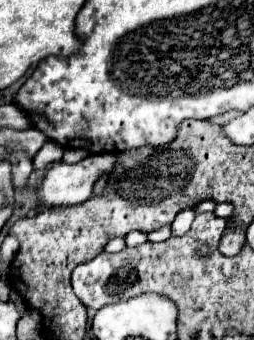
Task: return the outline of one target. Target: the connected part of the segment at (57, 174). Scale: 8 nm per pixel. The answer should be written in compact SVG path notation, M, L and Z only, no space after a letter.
M91 154L77 164L55 162L41 186L41 206L73 206L93 196L95 182L117 164L117 154Z

